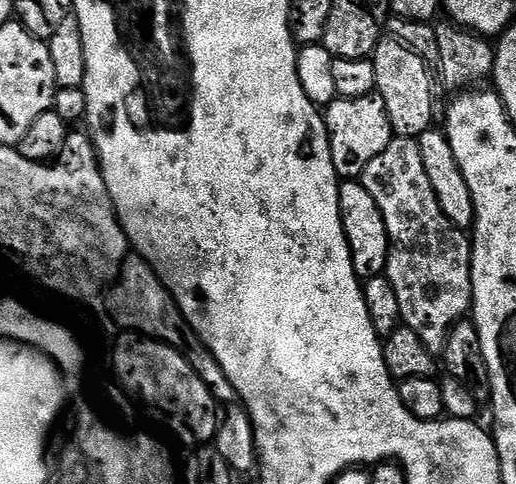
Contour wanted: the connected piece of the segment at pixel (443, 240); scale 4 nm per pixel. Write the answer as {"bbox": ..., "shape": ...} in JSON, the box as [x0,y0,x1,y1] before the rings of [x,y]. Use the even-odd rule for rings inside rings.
{"bbox":[363,136,473,335],"shape":[[[394,136],[387,151],[383,151],[383,155],[379,155],[379,159],[375,159],[367,167],[363,174],[363,183],[367,191],[375,195],[375,201],[379,203],[379,209],[383,211],[387,223],[390,240],[387,276],[396,283],[408,312],[410,309],[414,319],[418,321],[416,324],[426,334],[445,335],[458,323],[466,320],[473,307],[473,243],[470,234],[464,228],[454,225],[446,215],[439,195],[431,185],[431,175],[427,173],[423,159],[420,140]]]}

